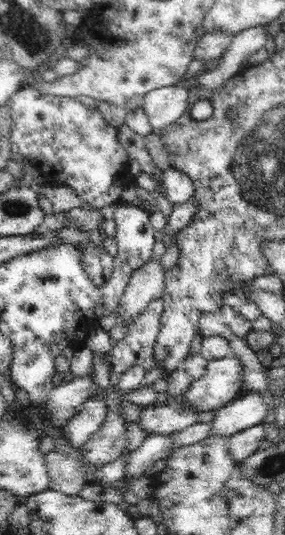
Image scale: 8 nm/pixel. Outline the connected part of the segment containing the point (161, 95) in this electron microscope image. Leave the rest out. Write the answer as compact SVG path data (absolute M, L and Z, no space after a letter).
M171 85L151 91L145 98L143 110L147 113L152 129L161 129L178 121L187 111L189 91L186 85Z

